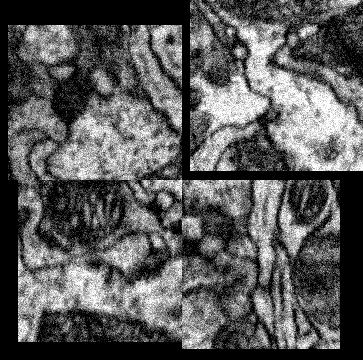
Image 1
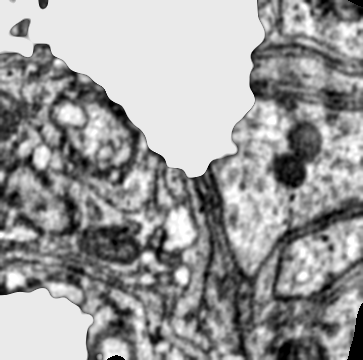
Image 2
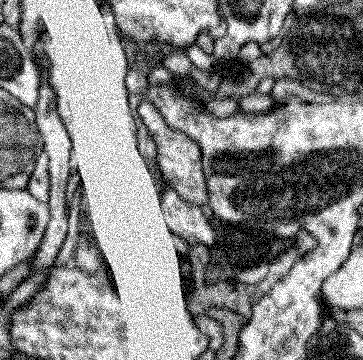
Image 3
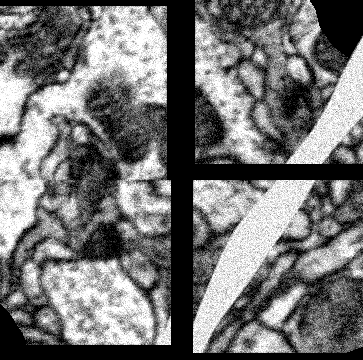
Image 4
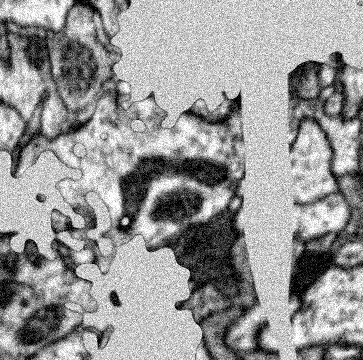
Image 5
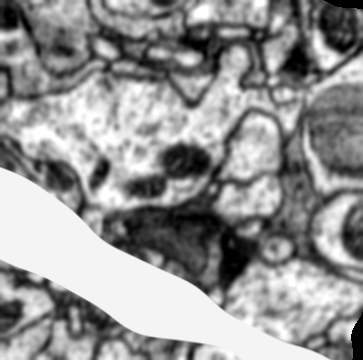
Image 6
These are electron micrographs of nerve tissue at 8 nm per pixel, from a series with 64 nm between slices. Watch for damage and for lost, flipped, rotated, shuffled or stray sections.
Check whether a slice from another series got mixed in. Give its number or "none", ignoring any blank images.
2

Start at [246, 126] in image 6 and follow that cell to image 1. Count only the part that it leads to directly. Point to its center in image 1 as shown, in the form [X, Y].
[196, 319]

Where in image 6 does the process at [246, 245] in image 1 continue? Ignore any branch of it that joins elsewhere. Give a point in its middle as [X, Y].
[283, 94]

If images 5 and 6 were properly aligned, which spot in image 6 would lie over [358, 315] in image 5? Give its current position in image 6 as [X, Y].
[275, 320]

